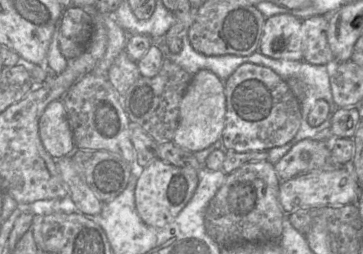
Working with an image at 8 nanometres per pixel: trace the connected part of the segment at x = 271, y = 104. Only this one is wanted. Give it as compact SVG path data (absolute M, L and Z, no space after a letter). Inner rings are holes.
M244 63L225 81L224 93L226 98L226 114L221 141L227 150L233 150L238 153L268 151L287 144L297 134L301 123L299 101L286 81L272 69L252 63Z

